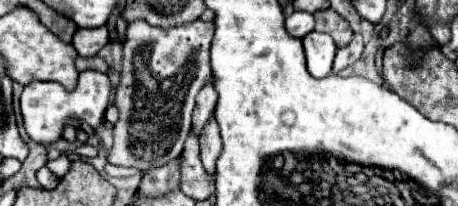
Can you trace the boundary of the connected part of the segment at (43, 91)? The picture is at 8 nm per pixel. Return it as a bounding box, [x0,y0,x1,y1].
[21,71,111,145]

